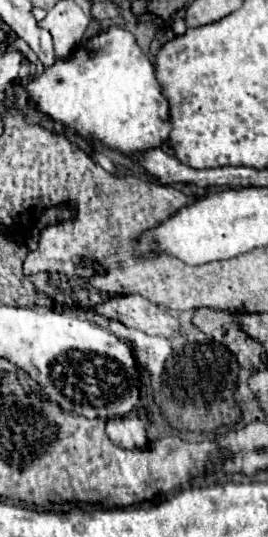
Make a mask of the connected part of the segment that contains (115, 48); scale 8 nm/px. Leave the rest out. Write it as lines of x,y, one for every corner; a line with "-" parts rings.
112,26
90,38
86,44
78,46
74,56
66,60
56,60
54,68
46,68
40,78
28,80
26,88
38,110
54,120
60,120
70,130
80,132
86,138
96,138
112,150
126,148
126,152
130,152
130,148
142,148
142,144
160,146
170,134
170,106
154,76
154,68
144,52
138,48
134,36
118,26

